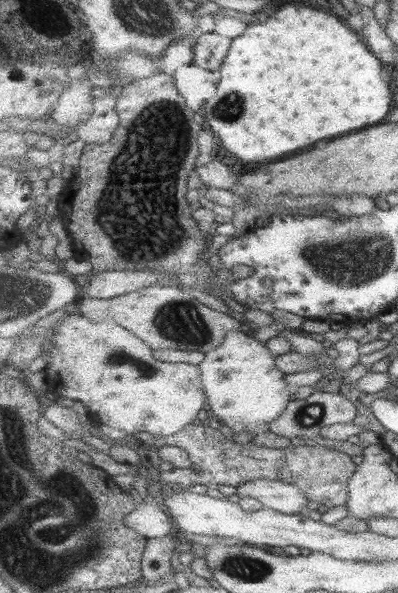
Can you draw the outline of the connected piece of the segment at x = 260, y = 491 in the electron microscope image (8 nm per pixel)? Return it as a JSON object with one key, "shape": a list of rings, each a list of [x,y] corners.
{"shape":[[[259,479],[237,487],[237,496],[251,496],[269,508],[287,515],[305,514],[307,495],[294,484]]]}

